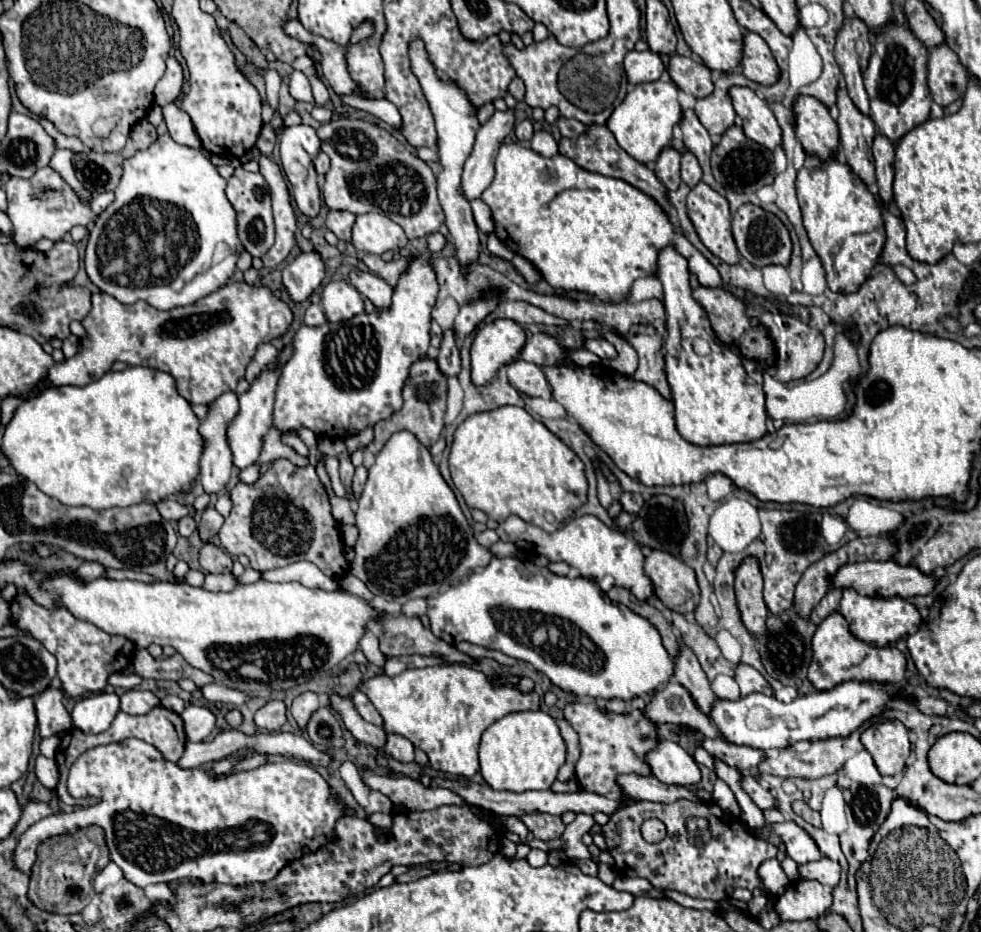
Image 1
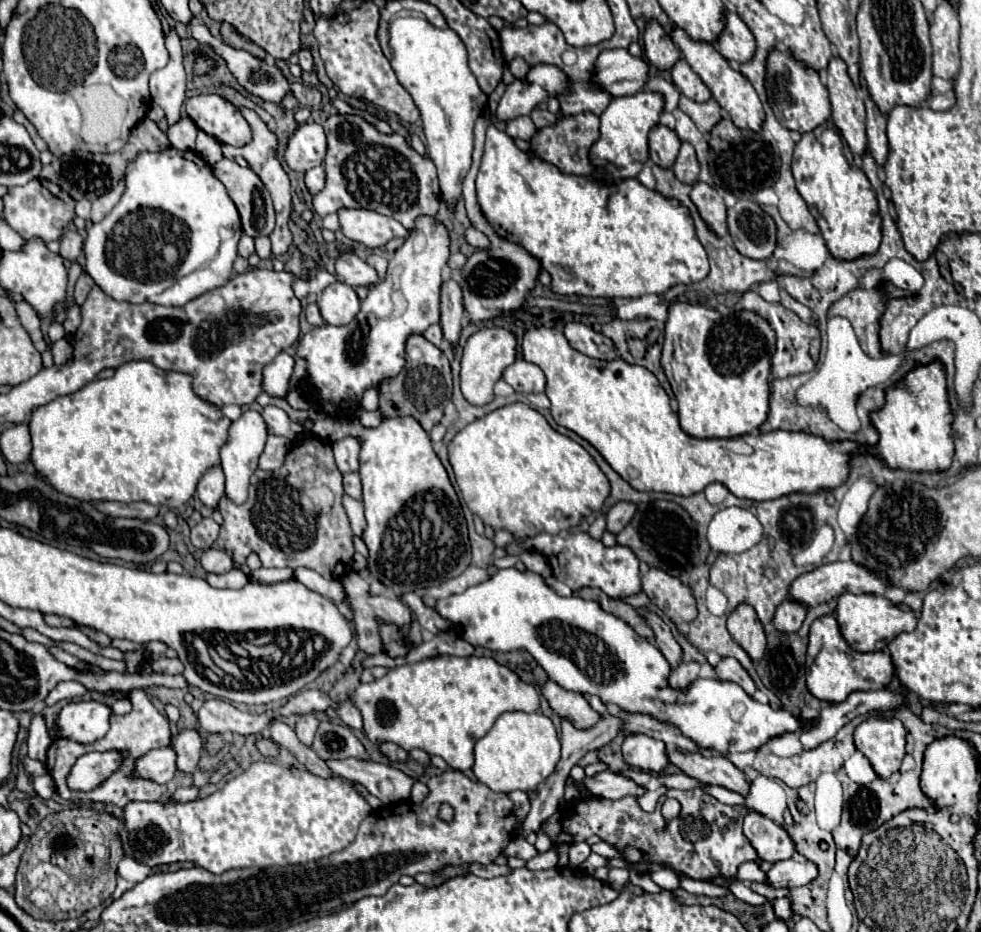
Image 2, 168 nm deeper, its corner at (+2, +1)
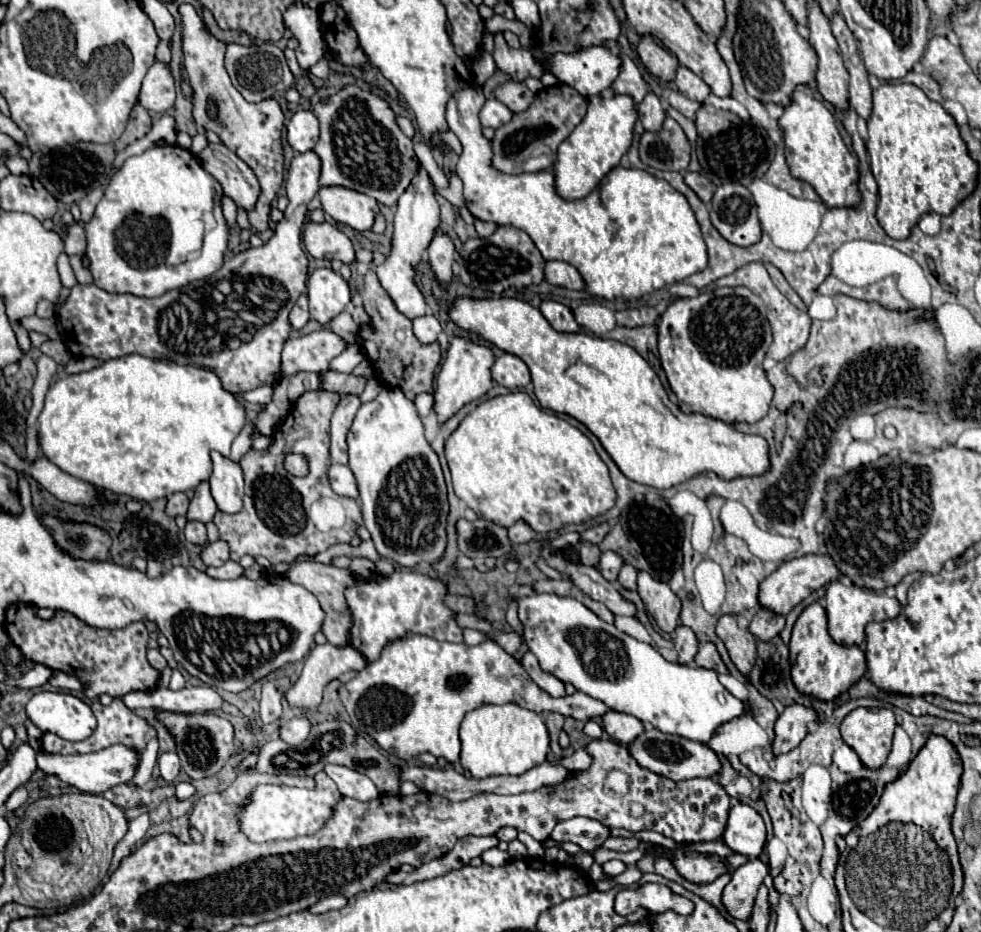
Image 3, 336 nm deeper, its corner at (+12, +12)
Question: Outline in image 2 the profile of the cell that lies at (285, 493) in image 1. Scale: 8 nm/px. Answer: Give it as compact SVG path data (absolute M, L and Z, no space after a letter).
M315 437L301 439L301 451L291 451L281 469L257 469L253 473L245 503L237 505L227 495L219 501L223 525L217 545L229 553L233 551L233 561L237 565L245 563L249 551L255 551L263 567L309 567L327 579L341 579L351 571L349 563L355 553L351 541L353 533L341 505L341 495L341 473L335 467L331 445L323 445Z

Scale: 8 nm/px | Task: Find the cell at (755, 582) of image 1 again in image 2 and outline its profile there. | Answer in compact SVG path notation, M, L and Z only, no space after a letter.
M747 603L735 607L735 611L727 619L727 629L731 637L751 655L753 661L759 661L767 649L765 631L755 613L755 609Z

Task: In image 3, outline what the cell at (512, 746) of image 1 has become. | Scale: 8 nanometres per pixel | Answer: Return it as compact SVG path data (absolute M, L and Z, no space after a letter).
M485 704L481 708L475 708L465 714L459 730L461 738L461 766L471 772L473 778L487 778L495 774L525 774L527 770L535 768L537 764L545 762L547 750L549 750L549 732L543 722L543 718L527 708L521 708L517 704Z

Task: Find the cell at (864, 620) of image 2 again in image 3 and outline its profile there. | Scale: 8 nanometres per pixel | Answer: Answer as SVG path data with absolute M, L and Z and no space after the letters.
M839 580L827 584L825 600L827 600L825 612L827 612L827 620L829 620L829 634L837 644L843 644L843 646L861 646L865 640L865 626L869 622L889 620L893 616L899 616L899 612L901 612L897 598L889 598L885 592L845 586Z

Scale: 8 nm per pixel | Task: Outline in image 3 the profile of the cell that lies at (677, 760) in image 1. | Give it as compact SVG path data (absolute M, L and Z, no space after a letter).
M609 710L601 716L601 724L605 726L605 732L619 744L627 746L629 742L633 742L645 728L643 722L637 720L635 716L623 714L623 712L615 712Z

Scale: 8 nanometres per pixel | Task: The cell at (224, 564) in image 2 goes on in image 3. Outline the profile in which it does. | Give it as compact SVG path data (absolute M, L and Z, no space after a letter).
M217 540L217 542L207 544L203 548L203 552L201 552L201 558L203 558L203 562L207 566L221 566L221 564L225 564L229 560L229 546L227 546L227 542Z

